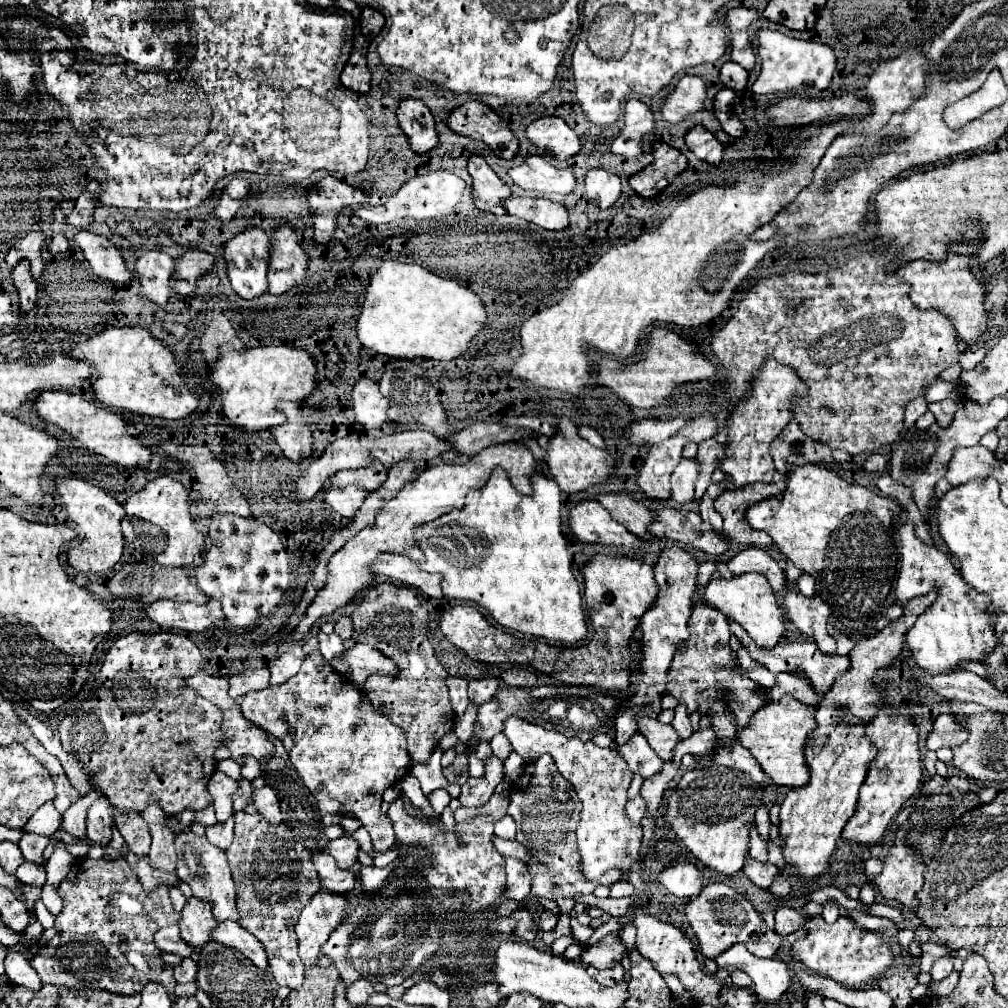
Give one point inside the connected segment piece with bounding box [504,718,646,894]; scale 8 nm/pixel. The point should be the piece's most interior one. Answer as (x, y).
(606, 838)

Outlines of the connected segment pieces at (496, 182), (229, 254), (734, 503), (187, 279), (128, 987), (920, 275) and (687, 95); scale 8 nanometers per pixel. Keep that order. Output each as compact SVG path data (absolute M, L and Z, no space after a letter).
M470 156L468 172L474 182L472 196L474 196L476 208L482 212L496 214L496 216L506 214L504 200L510 198L512 194L508 184L496 176L496 172L486 164L482 156Z
M248 228L224 246L228 278L238 296L252 300L268 292L270 236L260 228Z
M780 478L770 484L762 484L762 482L746 484L744 488L722 492L716 498L714 508L724 518L726 538L730 542L740 542L740 544L748 544L748 546L762 546L762 548L770 546L772 538L766 532L754 530L746 522L746 510L758 502L756 498L760 498L760 500L768 500L772 496L780 498L784 490L786 490L786 478Z
M186 250L186 254L176 260L176 264L178 264L178 272L174 272L172 292L182 296L194 296L196 280L214 268L216 256L200 250Z
M86 858L74 864L58 894L64 901L63 908L55 917L54 928L42 932L42 940L50 948L42 956L30 958L42 984L102 988L130 996L142 992L146 982L158 982L166 988L170 1000L176 1002L172 968L164 964L160 950L154 946L154 932L180 920L164 884L154 892L146 892L124 858L110 862Z
M950 252L942 262L930 262L930 260L908 262L902 268L902 272L898 272L898 278L906 280L912 286L910 298L918 308L942 312L954 322L960 338L966 340L966 344L976 344L988 326L988 314L984 308L986 290L974 278L970 262L972 262L970 256Z
M684 76L676 90L664 100L662 104L662 118L678 124L686 116L696 114L704 110L704 100L706 100L706 82L698 76Z

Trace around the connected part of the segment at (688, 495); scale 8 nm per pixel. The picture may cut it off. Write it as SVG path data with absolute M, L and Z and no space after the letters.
M682 460L672 472L672 500L686 504L694 496L694 482L698 478L698 462Z

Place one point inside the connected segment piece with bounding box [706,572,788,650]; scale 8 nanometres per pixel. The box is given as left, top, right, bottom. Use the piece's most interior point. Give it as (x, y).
(749, 599)

